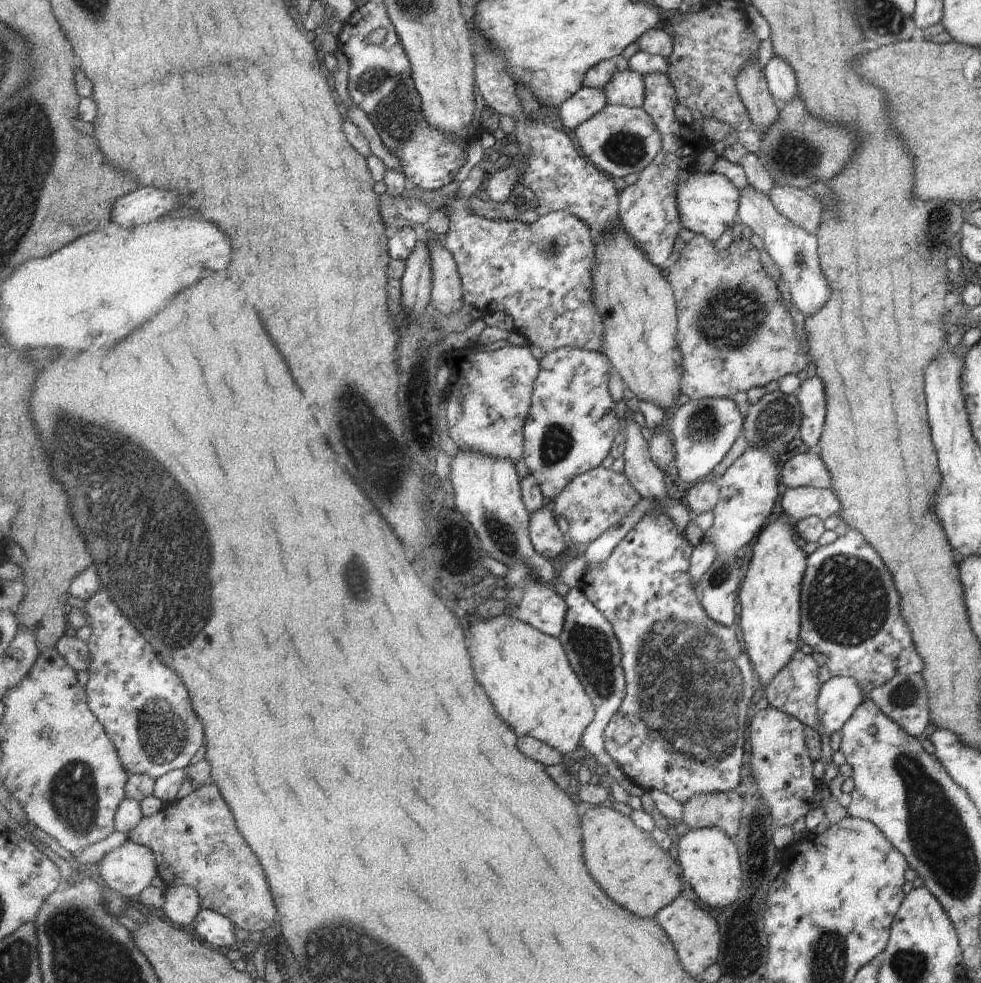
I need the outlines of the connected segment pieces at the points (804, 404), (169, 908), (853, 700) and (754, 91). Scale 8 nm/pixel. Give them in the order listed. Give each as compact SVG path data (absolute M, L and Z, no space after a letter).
M817 375L805 379L799 386L799 391L794 397L800 406L799 438L805 448L813 450L822 431L824 416L823 385Z
M169 885L166 899L159 913L176 926L189 926L202 909L197 890L187 885L173 887Z
M831 677L821 683L816 698L819 732L839 730L865 698L852 678Z
M750 61L741 69L736 78L736 90L741 102L746 106L751 127L759 139L777 120L778 105L773 102L766 87L766 78L758 67L757 61Z

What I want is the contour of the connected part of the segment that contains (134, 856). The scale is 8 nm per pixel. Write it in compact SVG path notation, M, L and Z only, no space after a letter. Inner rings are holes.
M130 838L123 846L112 850L101 860L98 871L99 880L110 889L121 893L124 898L131 898L137 894L143 896L145 888L149 888L151 882L160 876L156 849L132 841Z

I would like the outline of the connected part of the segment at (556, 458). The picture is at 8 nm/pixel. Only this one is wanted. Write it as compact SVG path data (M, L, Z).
M568 346L545 353L540 360L540 376L537 377L532 396L532 409L524 428L524 462L539 484L543 496L556 499L576 477L600 467L609 456L615 438L625 426L617 418L616 400L609 390L610 375L613 373L611 359L603 352L593 352Z

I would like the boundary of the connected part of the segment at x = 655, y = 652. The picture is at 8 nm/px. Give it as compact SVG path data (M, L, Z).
M647 513L633 530L617 545L605 564L585 569L579 581L581 590L589 597L589 600L603 612L614 626L615 634L620 640L622 648L622 665L626 674L626 693L619 712L613 716L607 725L605 733L605 746L607 752L622 766L625 774L645 790L661 790L669 794L681 804L687 802L697 793L712 793L737 790L741 786L741 770L745 768L745 746L743 742L749 742L749 723L757 706L753 706L753 694L757 694L758 680L752 661L745 654L744 642L737 638L737 630L733 627L721 626L711 620L700 605L699 590L694 585L690 575L692 554L695 547L691 541L680 531L675 521L667 513Z

